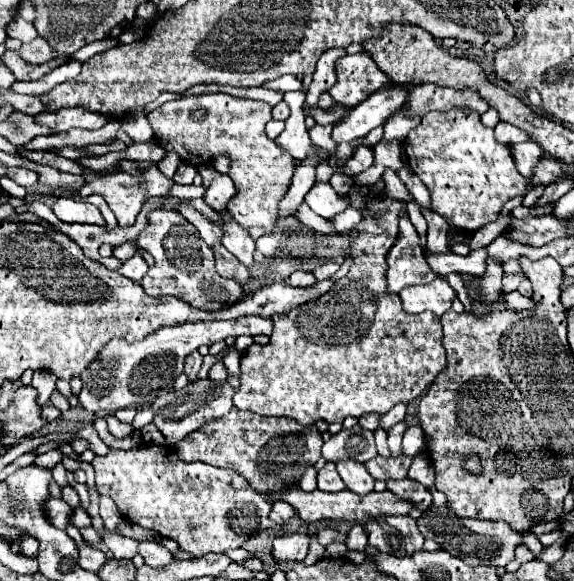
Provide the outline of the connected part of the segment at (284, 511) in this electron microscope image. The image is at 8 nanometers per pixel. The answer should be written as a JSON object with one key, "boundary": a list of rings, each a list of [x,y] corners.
{"boundary":[[[275,501],[275,503],[273,503],[273,509],[271,509],[271,513],[269,513],[269,517],[271,517],[277,525],[283,525],[283,523],[289,521],[293,515],[295,515],[295,509],[291,509],[291,505],[287,505],[285,501],[283,501],[283,503],[281,503],[281,501]]]}

